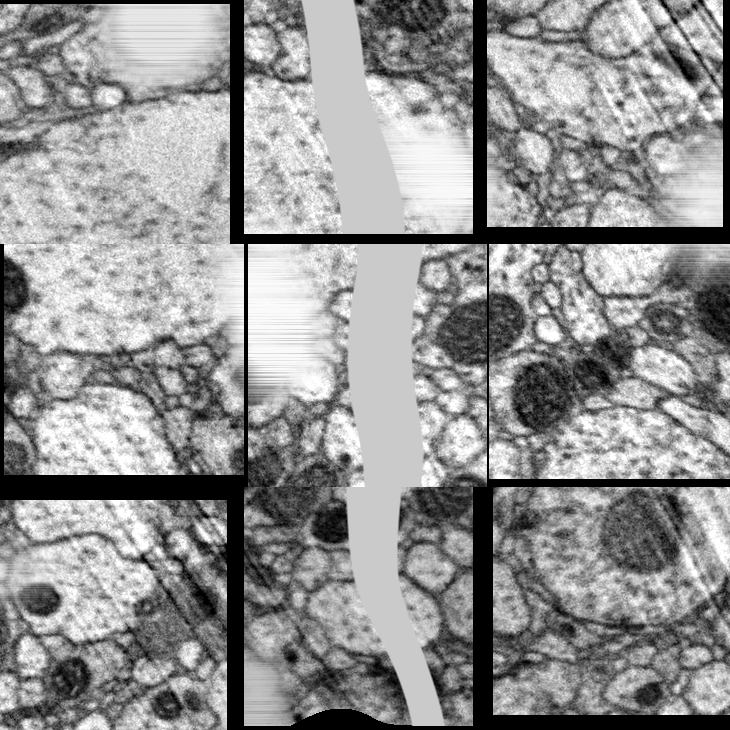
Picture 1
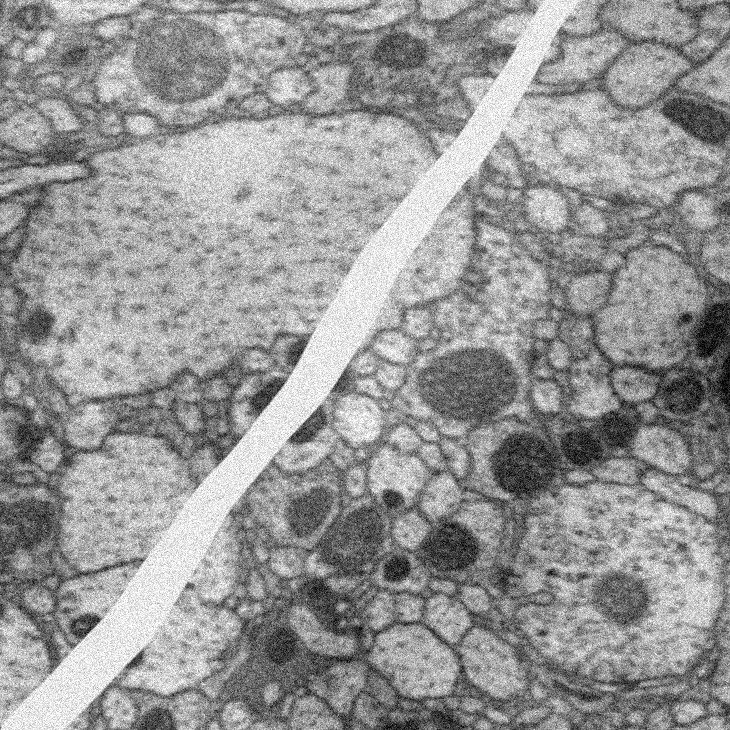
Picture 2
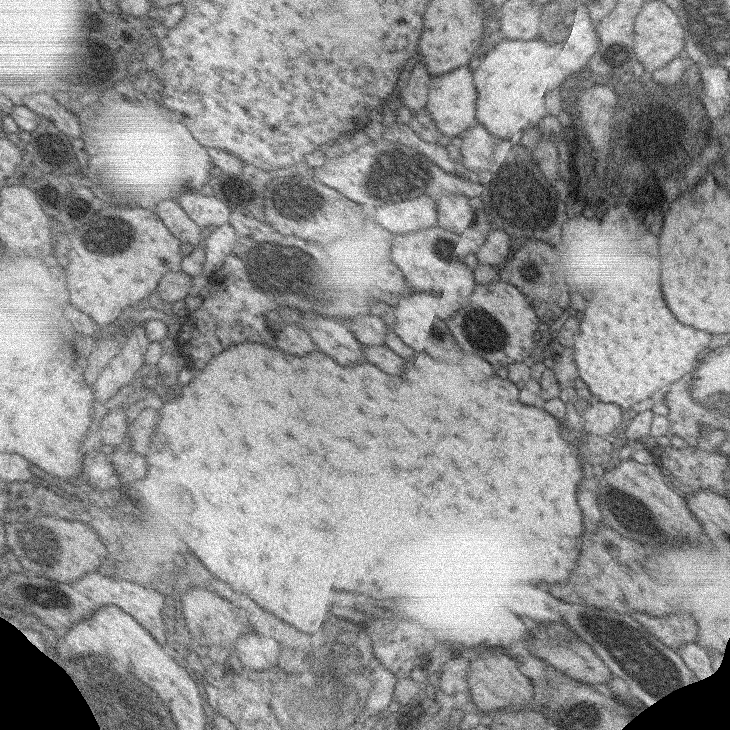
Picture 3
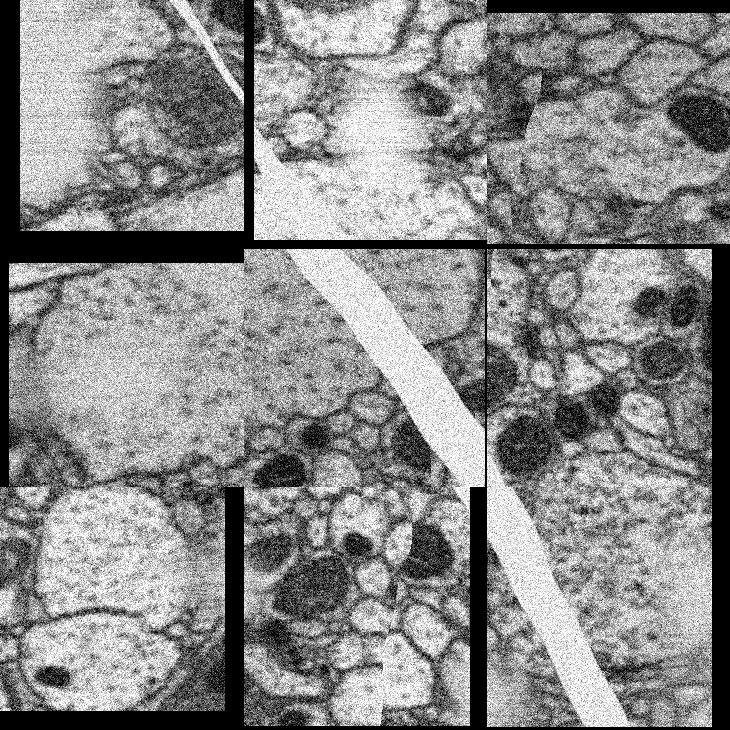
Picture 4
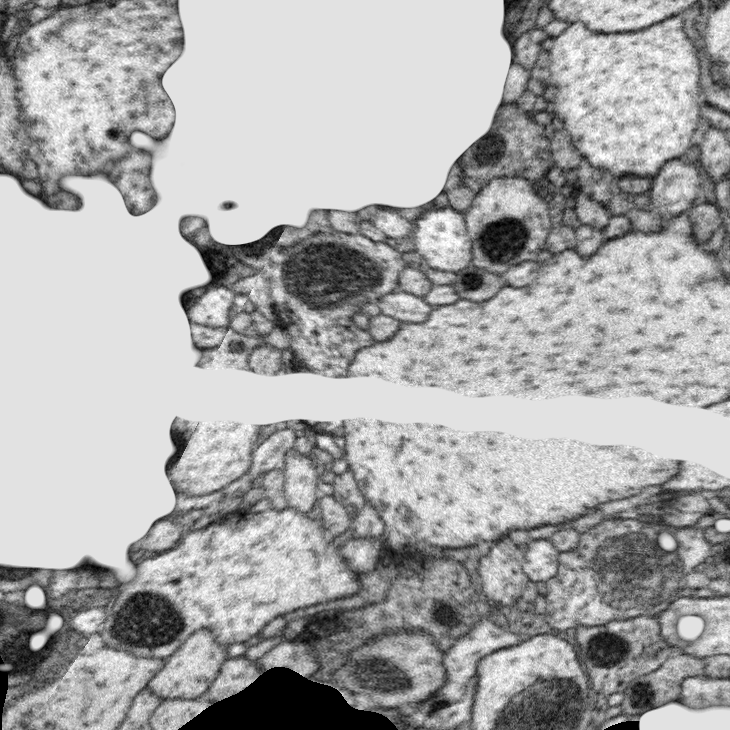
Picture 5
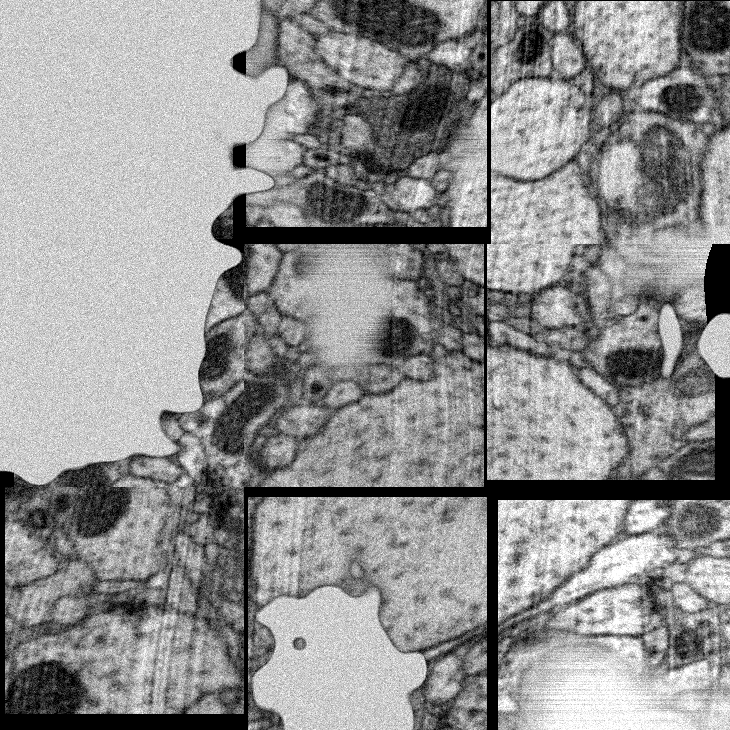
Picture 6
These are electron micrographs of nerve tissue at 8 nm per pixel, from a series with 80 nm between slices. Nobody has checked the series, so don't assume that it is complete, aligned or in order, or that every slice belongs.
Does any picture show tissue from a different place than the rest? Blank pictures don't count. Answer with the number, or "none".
none

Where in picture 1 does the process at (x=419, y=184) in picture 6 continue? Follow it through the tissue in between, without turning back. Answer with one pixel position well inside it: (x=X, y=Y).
(x=207, y=530)

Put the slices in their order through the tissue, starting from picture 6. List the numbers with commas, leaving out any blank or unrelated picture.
6, 3, 5, 4, 2, 1

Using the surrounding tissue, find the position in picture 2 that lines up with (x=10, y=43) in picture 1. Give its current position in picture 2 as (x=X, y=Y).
(x=37, y=78)

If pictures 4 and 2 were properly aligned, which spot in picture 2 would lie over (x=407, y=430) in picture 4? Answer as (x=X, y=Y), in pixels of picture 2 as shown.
(x=434, y=373)

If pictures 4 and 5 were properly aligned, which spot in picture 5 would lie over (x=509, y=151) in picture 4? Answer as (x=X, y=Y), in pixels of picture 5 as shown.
(x=341, y=582)

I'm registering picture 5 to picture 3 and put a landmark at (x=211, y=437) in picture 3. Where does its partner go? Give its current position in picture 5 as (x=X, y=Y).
(x=384, y=457)

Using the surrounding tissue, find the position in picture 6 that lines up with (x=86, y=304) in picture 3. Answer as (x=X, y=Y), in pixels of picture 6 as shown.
(x=123, y=568)

